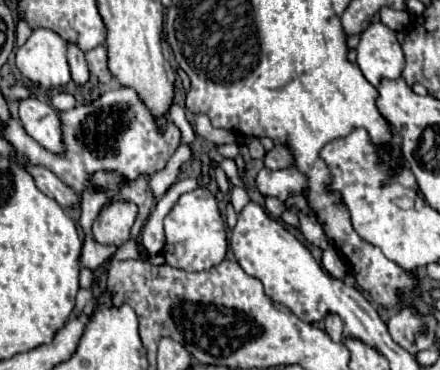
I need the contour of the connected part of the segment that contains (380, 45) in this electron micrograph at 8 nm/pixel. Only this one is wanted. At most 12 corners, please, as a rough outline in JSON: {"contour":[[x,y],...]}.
{"contour":[[381,21],[361,33],[357,65],[373,87],[397,79],[405,59]]}

